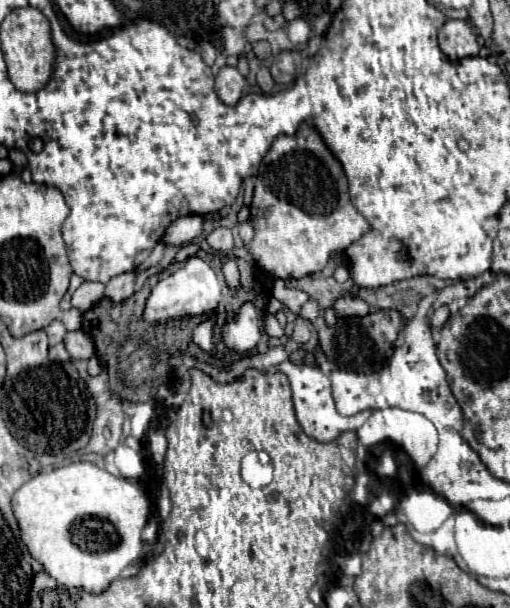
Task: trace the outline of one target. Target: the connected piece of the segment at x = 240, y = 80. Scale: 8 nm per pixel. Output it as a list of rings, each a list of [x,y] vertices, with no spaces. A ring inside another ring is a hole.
[[[222,67],[216,75],[216,95],[226,103],[234,105],[242,97],[242,89],[246,85],[246,79],[240,75],[236,67]]]

